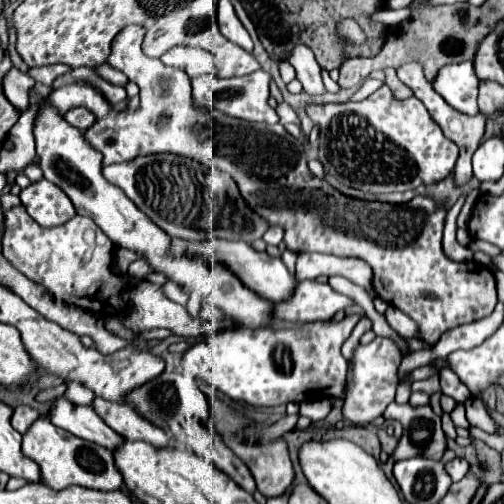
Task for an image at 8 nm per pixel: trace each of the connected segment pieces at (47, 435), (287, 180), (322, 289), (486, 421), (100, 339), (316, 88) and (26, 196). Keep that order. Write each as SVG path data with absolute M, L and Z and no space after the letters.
M47 414L39 416L31 424L31 430L23 434L21 448L25 456L29 456L39 464L43 484L47 484L53 490L63 490L73 484L93 488L93 490L119 490L119 486L123 484L123 476L115 466L115 458L111 450L103 450L103 446L77 438L71 432L55 426L47 418Z
M219 112L205 114L209 124L203 128L207 136L199 142L207 144L205 160L211 162L215 168L229 172L231 178L237 182L239 192L247 206L261 218L267 220L269 226L279 226L285 230L283 242L295 254L301 252L329 252L335 256L353 256L365 260L373 268L373 286L379 298L387 304L395 306L397 310L405 312L409 318L417 322L419 336L427 344L435 344L439 336L451 328L461 324L469 324L489 316L497 304L497 290L495 290L495 276L491 268L475 261L453 262L441 250L441 236L445 226L447 208L443 202L433 200L431 196L417 194L407 204L389 204L389 202L367 202L359 198L345 196L337 188L333 188L327 180L317 178L307 168L305 146L301 140L293 138L281 124L255 124L243 122L237 118L227 118Z
M315 280L299 282L299 290L291 302L275 304L275 310L283 314L283 318L299 318L299 322L317 322L331 320L335 312L355 306L349 296L335 292L329 284L319 284Z
M469 398L465 402L465 406L467 406L467 420L469 420L469 424L479 426L479 428L483 428L485 432L491 432L491 434L495 432L495 422L491 420L491 416L485 410L485 404L481 400Z
M97 314L97 326L95 326L95 346L99 352L103 354L111 354L111 352L117 352L121 348L127 346L127 340L125 338L119 338L119 336L113 336L111 332L107 332L103 328L103 318L101 314Z
M297 46L289 58L289 64L297 72L297 80L303 84L307 94L325 94L325 84L321 78L321 66L317 64L315 56L307 46Z
M39 180L31 184L21 192L19 198L33 220L45 228L65 224L75 216L75 208L67 194L49 180Z

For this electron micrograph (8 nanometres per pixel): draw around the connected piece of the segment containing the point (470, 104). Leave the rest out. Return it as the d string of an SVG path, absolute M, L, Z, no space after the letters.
M473 62L451 64L439 70L433 88L443 96L443 100L467 116L477 116L477 96L479 96L479 78L475 74Z

